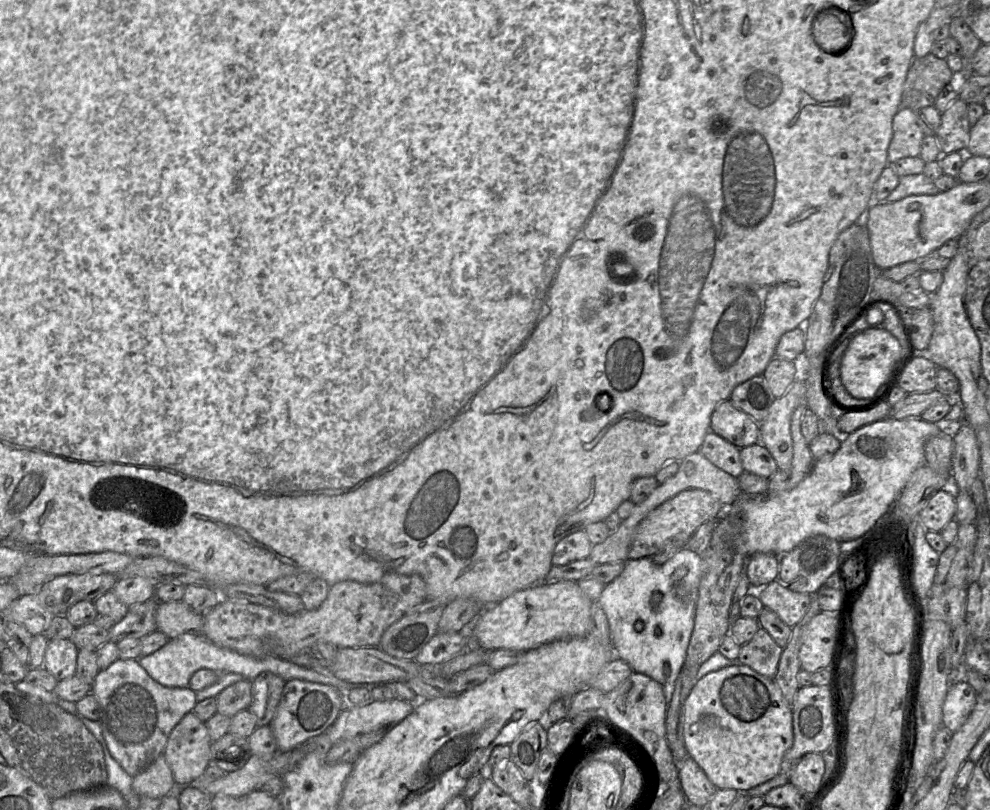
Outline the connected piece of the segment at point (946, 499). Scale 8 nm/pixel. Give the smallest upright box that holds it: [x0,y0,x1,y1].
[919,488,956,532]

